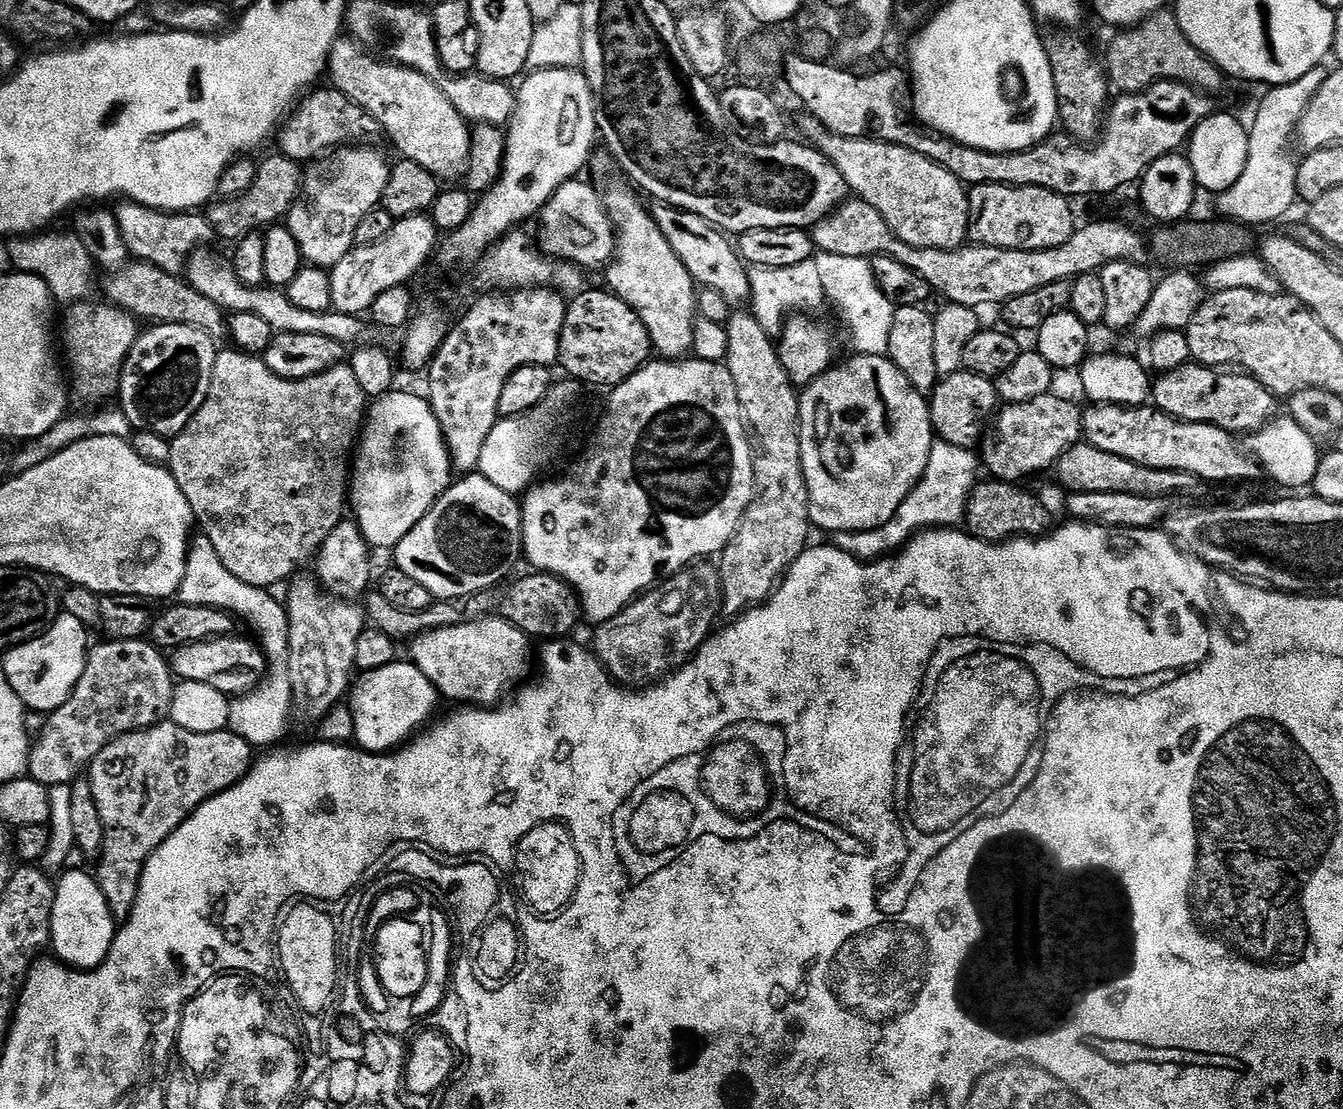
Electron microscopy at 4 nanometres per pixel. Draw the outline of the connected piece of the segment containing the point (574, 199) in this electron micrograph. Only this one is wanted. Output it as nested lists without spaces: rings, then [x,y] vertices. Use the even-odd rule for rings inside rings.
[[[580,178],[567,180],[548,200],[539,217],[541,226],[538,246],[543,254],[553,256],[556,259],[564,259],[577,267],[588,269],[601,266],[602,268],[615,257],[616,229],[605,209],[599,191],[591,183],[582,181],[583,179]]]

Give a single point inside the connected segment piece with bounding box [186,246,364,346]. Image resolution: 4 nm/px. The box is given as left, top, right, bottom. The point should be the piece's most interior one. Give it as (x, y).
(207, 272)

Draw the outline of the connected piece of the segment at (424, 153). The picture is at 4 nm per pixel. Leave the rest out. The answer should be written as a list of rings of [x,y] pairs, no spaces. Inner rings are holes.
[[[351,38],[337,39],[328,55],[326,76],[331,87],[338,89],[346,98],[353,100],[366,114],[370,114],[380,123],[383,135],[389,136],[396,143],[399,155],[410,162],[418,162],[418,166],[426,166],[437,178],[444,182],[452,182],[455,176],[463,177],[468,171],[472,134],[469,121],[446,98],[437,81],[424,76],[418,70],[407,68],[401,64],[385,62],[373,53],[363,49]]]

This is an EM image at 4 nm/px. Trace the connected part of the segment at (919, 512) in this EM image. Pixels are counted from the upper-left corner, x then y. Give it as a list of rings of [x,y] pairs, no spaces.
[[[939,438],[933,439],[930,462],[914,490],[910,490],[906,502],[898,506],[898,514],[894,514],[886,526],[878,526],[874,530],[835,533],[835,547],[859,560],[871,562],[899,552],[917,532],[959,525],[964,519],[964,511],[968,509],[970,494],[978,483],[976,471],[981,471],[981,468],[981,461],[973,449],[954,446]]]

